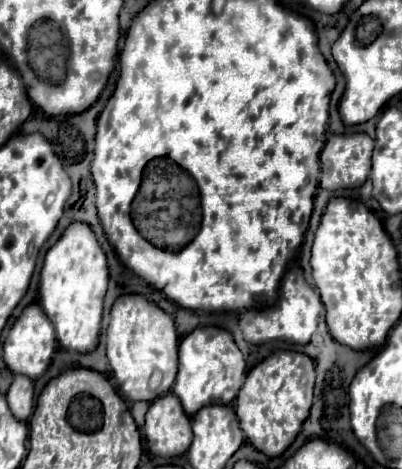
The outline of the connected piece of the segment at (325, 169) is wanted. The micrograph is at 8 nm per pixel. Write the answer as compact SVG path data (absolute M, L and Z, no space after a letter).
M328 134L328 142L320 154L320 188L330 192L360 188L372 168L372 148L374 142L368 134Z

